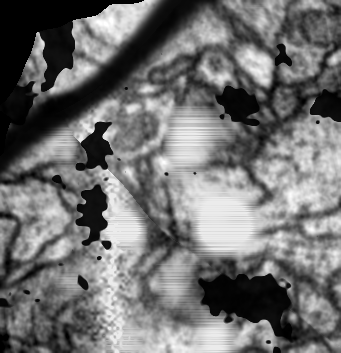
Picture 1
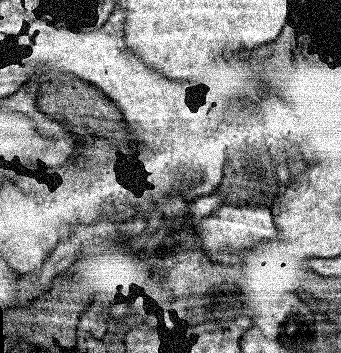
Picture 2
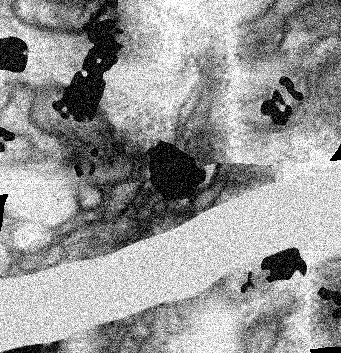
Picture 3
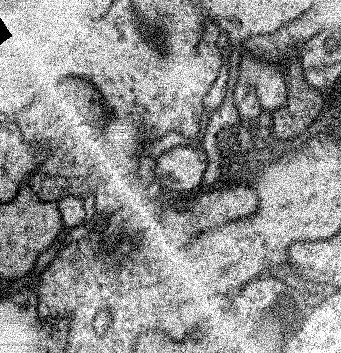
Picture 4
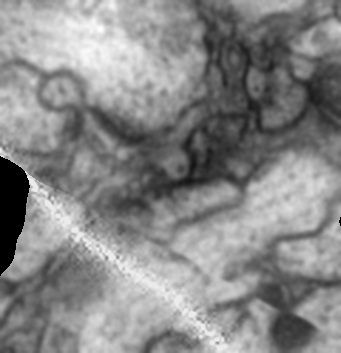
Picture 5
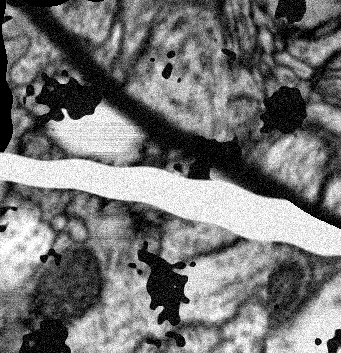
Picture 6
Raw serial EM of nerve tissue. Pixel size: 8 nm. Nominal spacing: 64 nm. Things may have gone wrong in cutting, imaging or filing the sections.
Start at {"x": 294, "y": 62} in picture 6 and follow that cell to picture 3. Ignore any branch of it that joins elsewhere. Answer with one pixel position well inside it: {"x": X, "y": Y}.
{"x": 315, "y": 57}

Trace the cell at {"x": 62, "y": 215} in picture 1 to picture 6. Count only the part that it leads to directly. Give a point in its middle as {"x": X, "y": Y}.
{"x": 10, "y": 246}

